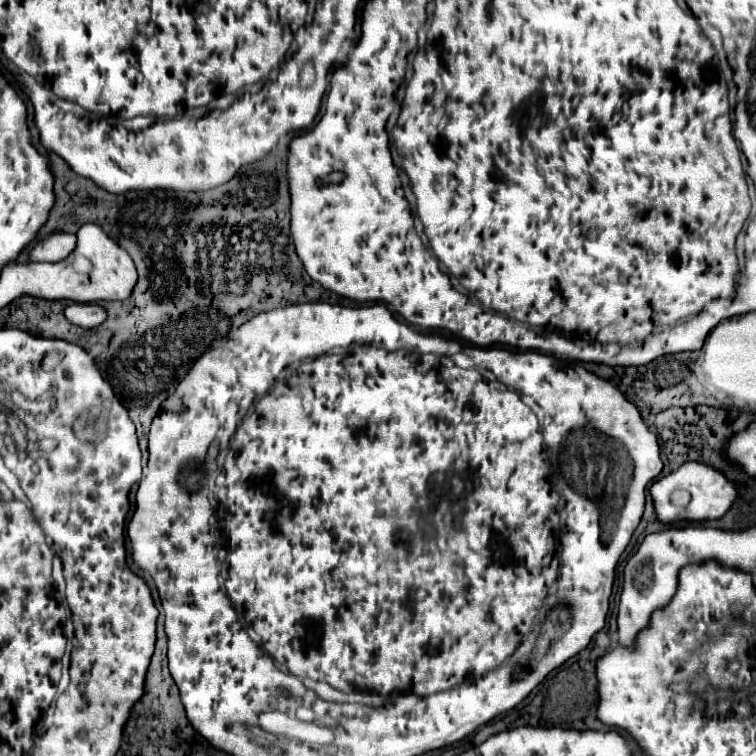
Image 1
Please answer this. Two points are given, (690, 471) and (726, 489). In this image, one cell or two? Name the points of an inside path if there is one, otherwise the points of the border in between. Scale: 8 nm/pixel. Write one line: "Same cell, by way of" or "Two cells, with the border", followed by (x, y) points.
Same cell, by way of (720, 492)

